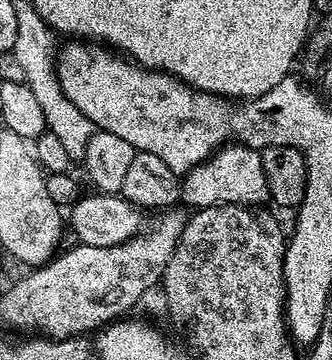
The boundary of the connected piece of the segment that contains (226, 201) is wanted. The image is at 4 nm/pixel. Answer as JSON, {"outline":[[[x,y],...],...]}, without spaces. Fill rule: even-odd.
{"outline":[[[229,143],[209,156],[206,156],[200,165],[193,166],[184,174],[181,201],[190,210],[206,209],[212,205],[246,206],[247,196],[251,191],[265,193],[267,179],[263,175],[263,159],[258,150],[246,149],[240,143]]]}

